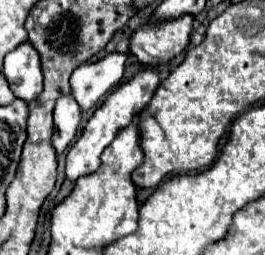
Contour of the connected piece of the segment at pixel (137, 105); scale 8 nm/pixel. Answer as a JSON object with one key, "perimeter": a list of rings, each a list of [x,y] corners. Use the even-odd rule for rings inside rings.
{"perimeter":[[[141,69],[133,79],[129,79],[127,83],[121,83],[105,101],[103,105],[93,113],[93,117],[87,121],[83,135],[73,143],[73,147],[67,153],[67,179],[77,181],[81,175],[89,175],[95,173],[101,165],[101,153],[111,145],[111,141],[117,137],[117,133],[127,127],[135,115],[139,115],[147,103],[151,101],[151,97],[155,95],[159,87],[159,71],[157,69]]]}

